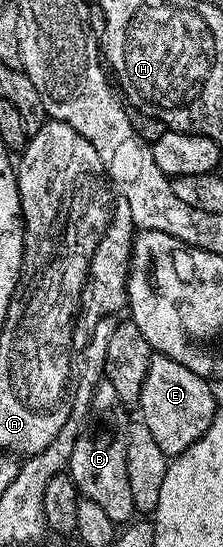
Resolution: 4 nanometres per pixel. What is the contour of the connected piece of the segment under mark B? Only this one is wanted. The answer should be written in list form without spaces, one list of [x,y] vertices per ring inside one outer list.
[[[102,381],[97,384],[89,405],[88,417],[73,448],[69,474],[77,485],[80,496],[99,506],[109,521],[127,525],[136,518],[133,492],[129,489],[129,477],[125,473],[125,445],[127,444],[128,404],[117,397],[117,389]]]

